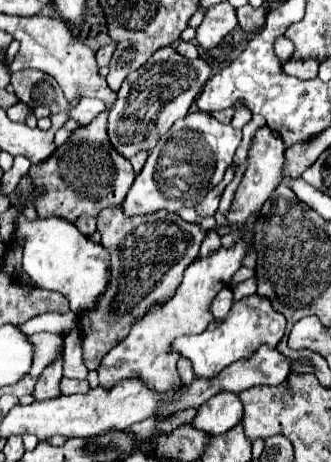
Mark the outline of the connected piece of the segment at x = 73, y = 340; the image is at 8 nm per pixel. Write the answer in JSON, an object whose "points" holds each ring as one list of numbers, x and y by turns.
{"points":[[77,326,65,336,63,376,65,378,87,378,87,368,81,360,81,332]]}

